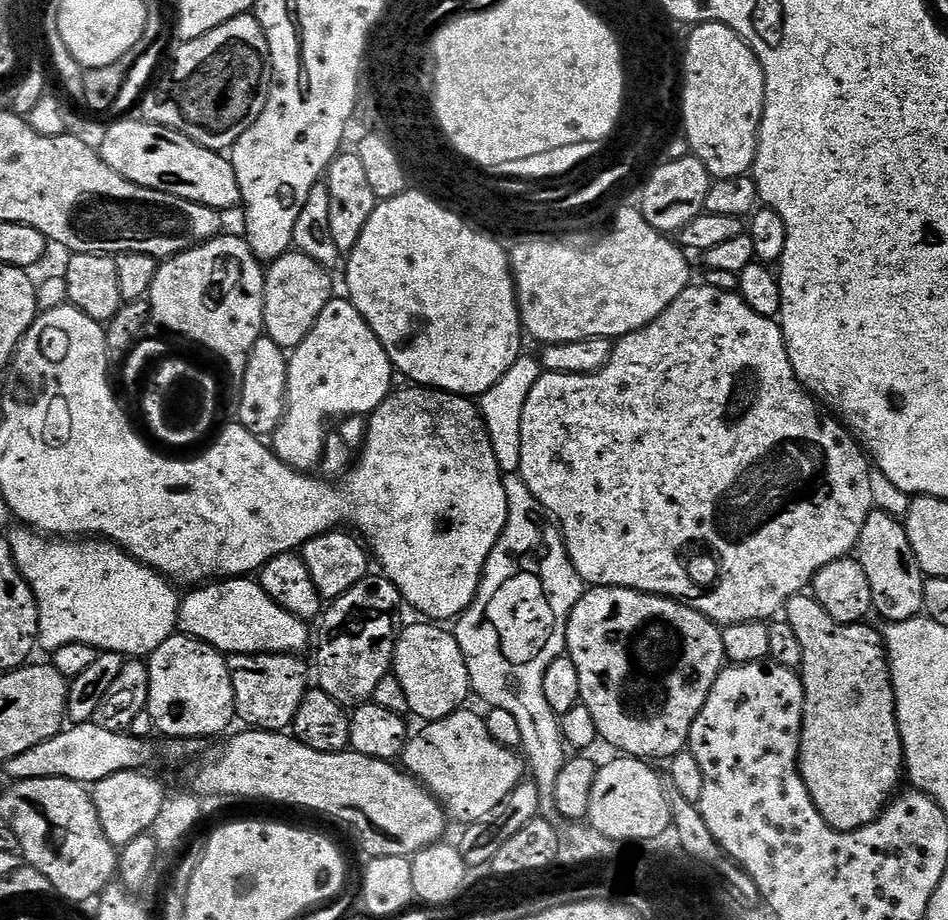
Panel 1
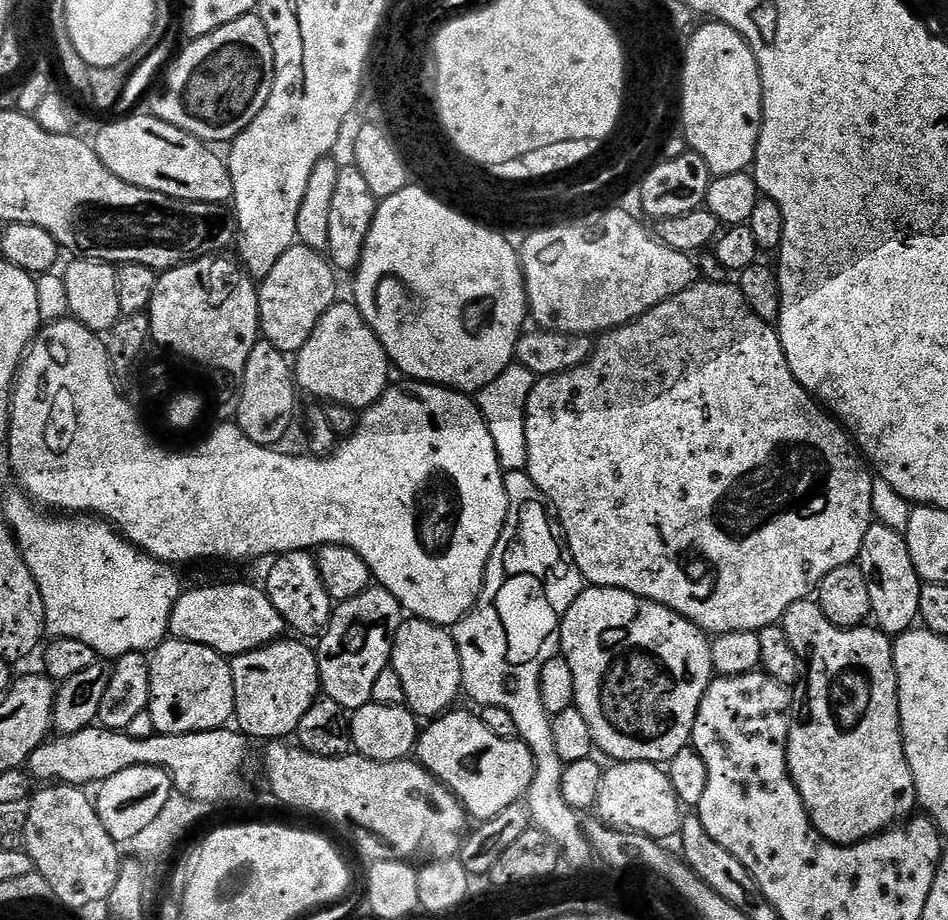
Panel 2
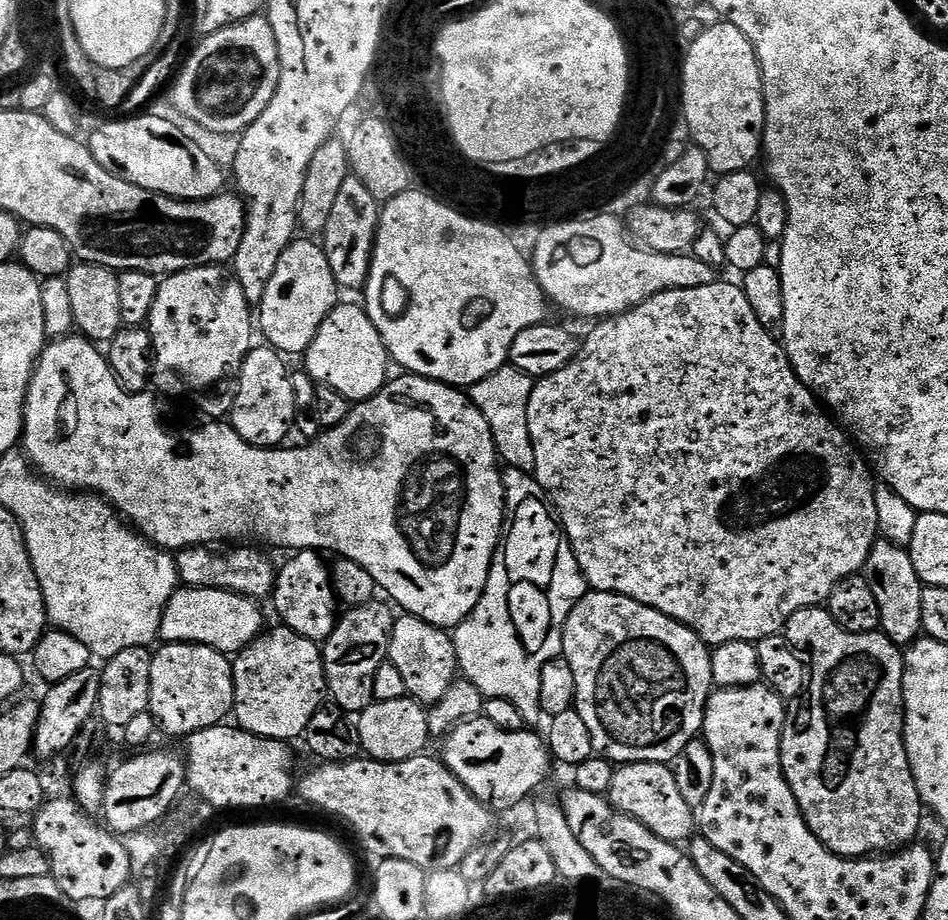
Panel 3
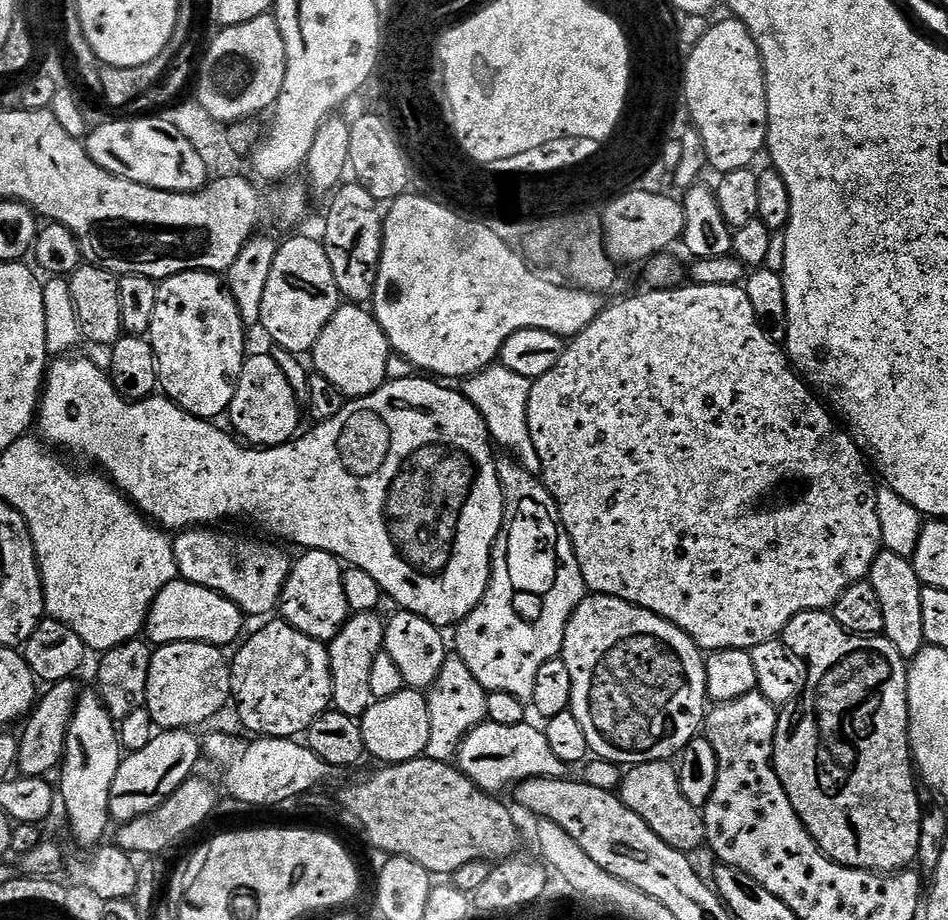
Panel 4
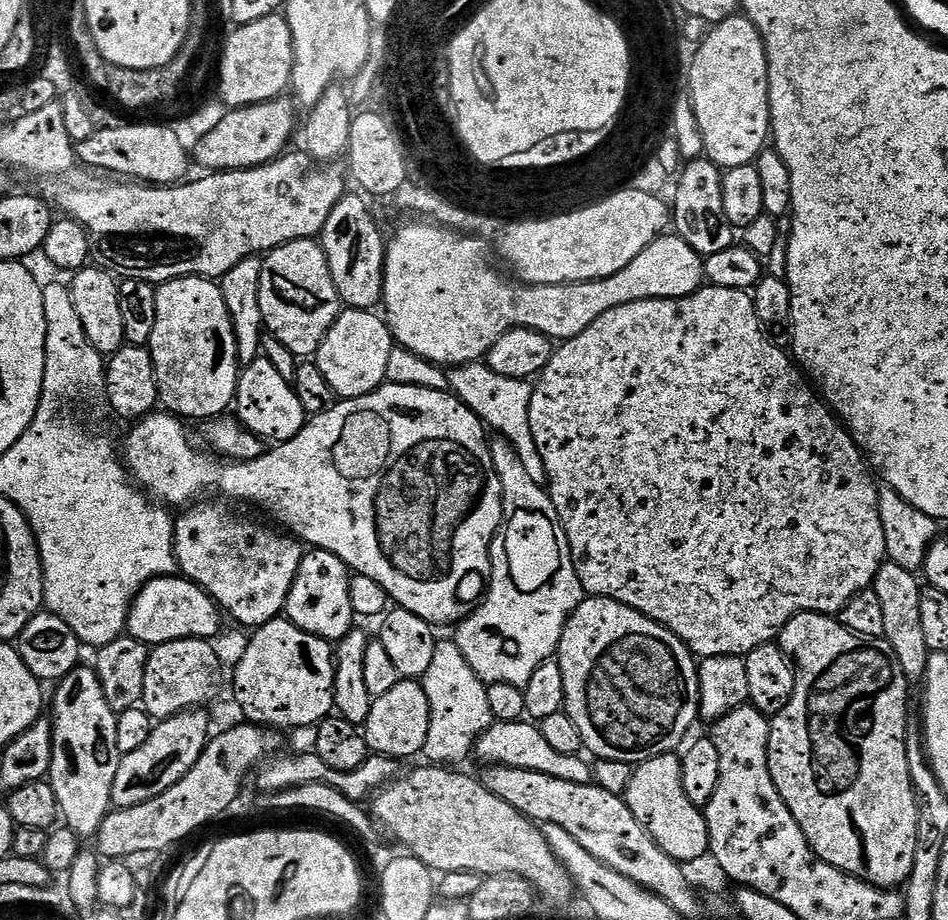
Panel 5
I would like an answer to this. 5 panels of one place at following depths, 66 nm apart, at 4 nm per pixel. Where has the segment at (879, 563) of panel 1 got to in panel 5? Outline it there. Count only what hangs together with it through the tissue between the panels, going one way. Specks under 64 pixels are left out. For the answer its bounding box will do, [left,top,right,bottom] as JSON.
[874,562,930,682]

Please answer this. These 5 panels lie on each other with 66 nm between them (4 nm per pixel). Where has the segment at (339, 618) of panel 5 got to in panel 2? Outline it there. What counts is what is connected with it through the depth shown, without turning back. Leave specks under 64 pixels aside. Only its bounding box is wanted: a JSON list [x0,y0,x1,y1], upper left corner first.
[266,551,334,638]

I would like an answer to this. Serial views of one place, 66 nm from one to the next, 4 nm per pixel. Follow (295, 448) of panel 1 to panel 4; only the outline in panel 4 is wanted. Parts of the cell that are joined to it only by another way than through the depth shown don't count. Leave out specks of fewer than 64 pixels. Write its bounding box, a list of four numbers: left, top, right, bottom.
[310,303,390,397]

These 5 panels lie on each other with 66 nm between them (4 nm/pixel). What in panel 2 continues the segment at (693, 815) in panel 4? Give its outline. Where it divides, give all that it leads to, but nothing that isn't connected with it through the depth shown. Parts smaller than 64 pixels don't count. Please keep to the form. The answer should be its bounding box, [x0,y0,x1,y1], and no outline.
[598,762,682,842]

